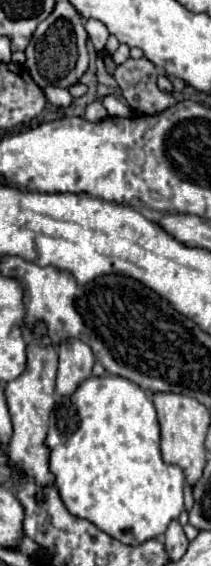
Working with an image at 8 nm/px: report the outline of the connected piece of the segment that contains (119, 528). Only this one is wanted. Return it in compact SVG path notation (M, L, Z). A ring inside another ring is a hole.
M90 377L78 387L76 393L72 393L72 401L70 397L58 397L58 403L50 415L46 443L52 451L50 471L56 475L56 487L66 509L80 519L92 521L100 531L126 545L140 545L162 535L168 523L178 519L184 511L184 473L180 467L166 465L162 461L154 403L146 391L124 377Z

